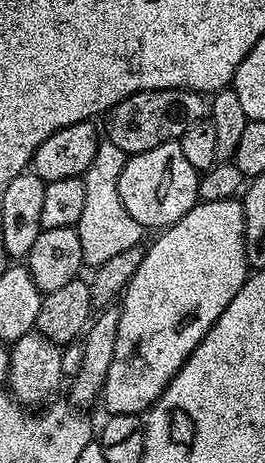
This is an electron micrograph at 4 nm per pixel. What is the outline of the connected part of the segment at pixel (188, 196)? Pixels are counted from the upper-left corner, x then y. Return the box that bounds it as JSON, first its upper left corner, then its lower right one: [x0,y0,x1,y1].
[119,141,200,231]

